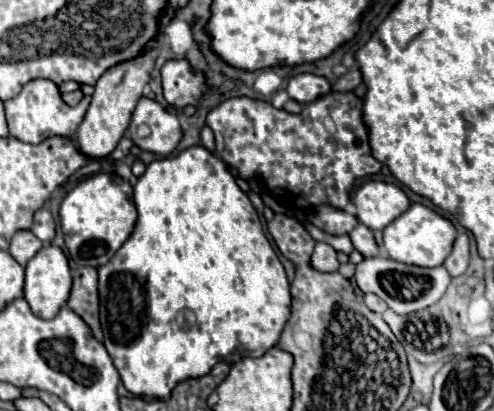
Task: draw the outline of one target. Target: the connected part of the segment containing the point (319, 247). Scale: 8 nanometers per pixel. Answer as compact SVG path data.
M318 242L314 248L314 254L310 258L310 266L318 272L336 272L340 266L340 262L336 258L336 250L326 242Z

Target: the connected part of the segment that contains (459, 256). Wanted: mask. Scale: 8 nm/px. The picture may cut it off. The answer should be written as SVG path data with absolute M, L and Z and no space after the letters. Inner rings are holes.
M458 234L452 254L446 258L444 266L450 276L460 276L468 268L468 256L470 256L470 240L466 234Z

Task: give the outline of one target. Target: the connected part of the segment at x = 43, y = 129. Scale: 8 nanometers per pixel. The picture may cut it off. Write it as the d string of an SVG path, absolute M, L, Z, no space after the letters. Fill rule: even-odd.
M44 78L30 80L18 96L4 102L8 132L20 142L30 142L30 144L40 144L50 136L74 136L88 110L88 104L90 104L90 96L84 96L80 104L72 108L62 100L60 90L52 80L44 80Z

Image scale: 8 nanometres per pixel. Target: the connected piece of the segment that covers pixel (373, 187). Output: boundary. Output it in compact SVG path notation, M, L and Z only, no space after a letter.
M370 180L354 194L356 218L370 230L386 228L394 218L410 208L410 200L402 188L388 182Z

